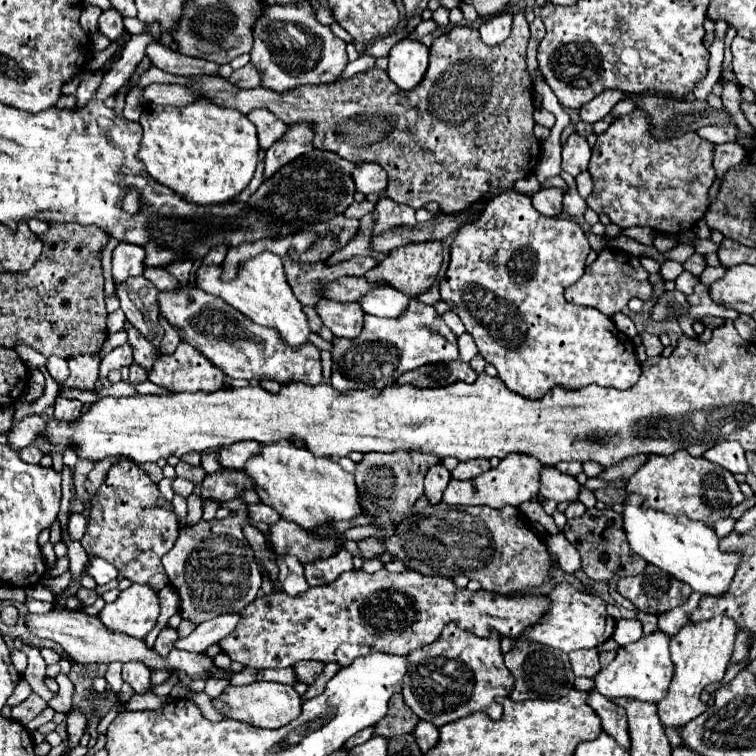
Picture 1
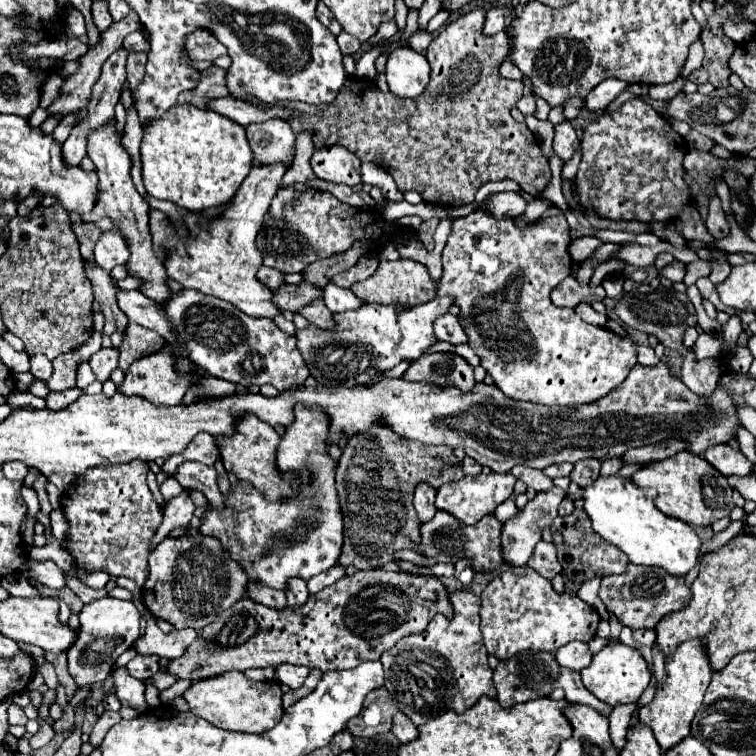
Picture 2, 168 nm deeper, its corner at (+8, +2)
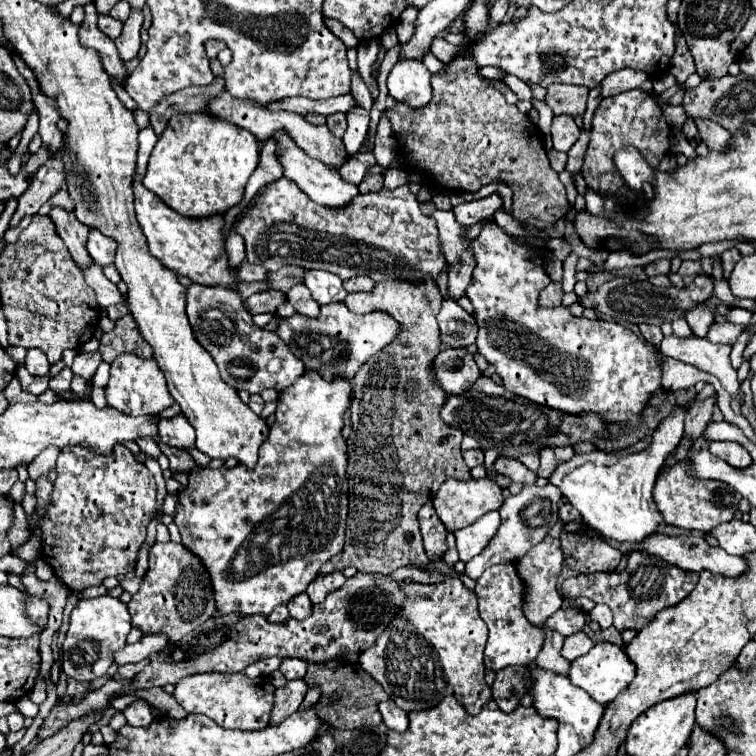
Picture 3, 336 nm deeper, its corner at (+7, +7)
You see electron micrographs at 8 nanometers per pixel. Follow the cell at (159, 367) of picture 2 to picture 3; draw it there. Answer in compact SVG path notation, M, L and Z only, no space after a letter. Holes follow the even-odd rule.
M121 354L111 364L111 378L107 384L107 404L131 414L131 416L143 416L143 414L159 414L165 408L169 408L175 400L165 384L165 378L153 358L145 360L133 354Z

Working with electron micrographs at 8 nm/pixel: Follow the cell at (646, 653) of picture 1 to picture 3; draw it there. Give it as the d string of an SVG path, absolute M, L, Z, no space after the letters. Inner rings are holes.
M597 642L587 656L573 660L569 670L571 684L583 688L599 704L613 702L621 692L625 692L625 688L629 688L629 684L633 682L633 676L635 676L635 664L629 660L629 656L621 646L611 642Z

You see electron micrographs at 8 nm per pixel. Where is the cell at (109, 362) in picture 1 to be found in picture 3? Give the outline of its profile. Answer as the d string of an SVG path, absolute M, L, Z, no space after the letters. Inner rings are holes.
M83 352L83 354L75 356L75 362L73 362L71 370L73 370L73 374L77 374L81 378L91 380L101 362L103 362L101 360L101 352Z

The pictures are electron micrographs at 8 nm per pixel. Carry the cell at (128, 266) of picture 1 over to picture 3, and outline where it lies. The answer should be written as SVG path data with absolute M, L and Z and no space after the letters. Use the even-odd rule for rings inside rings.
M95 228L89 232L89 240L87 240L87 250L91 254L91 258L99 264L99 266L107 266L113 264L115 260L115 240L97 232Z

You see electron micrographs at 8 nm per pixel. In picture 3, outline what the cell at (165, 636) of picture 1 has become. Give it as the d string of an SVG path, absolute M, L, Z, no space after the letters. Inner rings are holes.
M147 658L147 660L141 660L141 662L135 662L135 664L119 666L117 676L119 676L119 678L133 678L133 676L137 676L137 674L147 666L147 664L149 664L149 658Z

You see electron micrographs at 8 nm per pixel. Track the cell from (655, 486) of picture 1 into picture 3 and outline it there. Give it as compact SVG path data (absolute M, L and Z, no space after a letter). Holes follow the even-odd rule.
M687 462L665 466L657 478L653 498L657 502L657 508L665 516L665 522L687 528L687 530L709 532L715 526L733 520L733 516L737 512L737 504L741 500L741 494L737 490L729 488L727 484L721 484L719 480L691 478L687 468L689 468Z

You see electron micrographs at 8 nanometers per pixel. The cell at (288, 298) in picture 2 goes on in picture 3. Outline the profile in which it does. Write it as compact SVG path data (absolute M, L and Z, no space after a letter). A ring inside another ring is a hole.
M267 290L267 292L257 292L253 296L249 296L245 300L245 306L249 308L251 314L261 314L261 312L275 312L279 304L287 302L285 300L285 294L283 292L273 292L273 290Z

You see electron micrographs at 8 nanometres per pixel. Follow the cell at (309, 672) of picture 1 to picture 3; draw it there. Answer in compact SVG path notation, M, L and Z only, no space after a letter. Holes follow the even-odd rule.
M285 658L281 662L281 668L279 670L283 672L283 676L287 680L295 680L295 678L303 678L305 676L307 664L303 660L297 660L297 658Z

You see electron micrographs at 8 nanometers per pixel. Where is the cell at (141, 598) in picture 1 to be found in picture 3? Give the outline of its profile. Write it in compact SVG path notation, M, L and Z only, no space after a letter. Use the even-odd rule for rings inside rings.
M99 596L99 598L91 598L91 600L79 600L75 610L71 612L71 626L69 626L69 632L63 642L63 670L65 670L65 674L79 682L91 682L91 680L101 678L107 672L107 668L115 662L113 660L115 652L127 646L127 634L131 628L133 628L133 624L131 624L129 608L119 598Z

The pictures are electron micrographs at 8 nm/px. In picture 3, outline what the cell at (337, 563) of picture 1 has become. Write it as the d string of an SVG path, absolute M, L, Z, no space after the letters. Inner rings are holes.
M341 570L331 572L331 574L319 574L307 588L307 594L313 604L319 604L325 600L325 596L337 588L341 588L345 582L345 576Z

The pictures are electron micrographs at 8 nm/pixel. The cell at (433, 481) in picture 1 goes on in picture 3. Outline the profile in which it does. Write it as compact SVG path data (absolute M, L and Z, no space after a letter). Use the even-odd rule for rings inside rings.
M425 502L423 508L419 510L419 526L421 526L421 534L423 534L423 544L425 544L425 552L431 560L441 560L445 554L445 536L447 530L441 524L435 508L431 502Z

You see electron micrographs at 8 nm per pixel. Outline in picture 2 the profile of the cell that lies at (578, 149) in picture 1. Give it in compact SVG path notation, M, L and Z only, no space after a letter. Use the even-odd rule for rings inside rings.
M568 121L554 127L554 153L562 161L568 161L578 149L578 145L580 145L580 139L576 137L576 131Z

